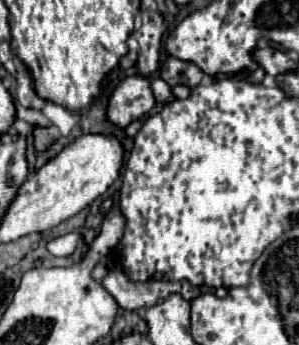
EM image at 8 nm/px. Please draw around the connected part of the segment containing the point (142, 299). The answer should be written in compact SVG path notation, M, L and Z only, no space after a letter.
M111 270L103 278L103 288L117 300L117 304L125 310L143 310L147 306L163 302L169 294L179 292L185 300L197 298L201 290L187 280L169 282L169 280L147 280L147 282L131 282L125 272Z

